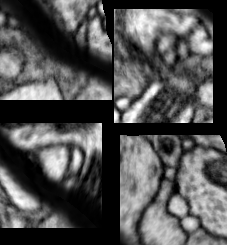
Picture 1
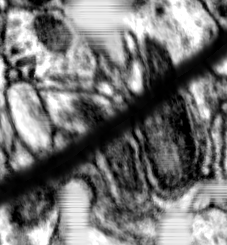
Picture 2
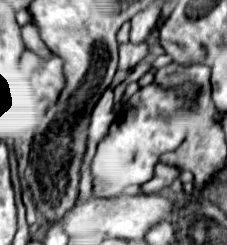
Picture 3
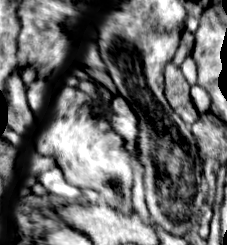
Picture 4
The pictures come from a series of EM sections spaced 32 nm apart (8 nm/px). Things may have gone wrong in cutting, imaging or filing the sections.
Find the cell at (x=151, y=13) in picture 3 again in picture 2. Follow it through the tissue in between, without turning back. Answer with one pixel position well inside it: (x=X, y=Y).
(x=115, y=49)

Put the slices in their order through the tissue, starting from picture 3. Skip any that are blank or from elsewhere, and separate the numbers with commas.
3, 4, 1, 2

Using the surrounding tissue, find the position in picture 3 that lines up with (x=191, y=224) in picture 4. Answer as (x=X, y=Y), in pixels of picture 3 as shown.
(x=41, y=209)

